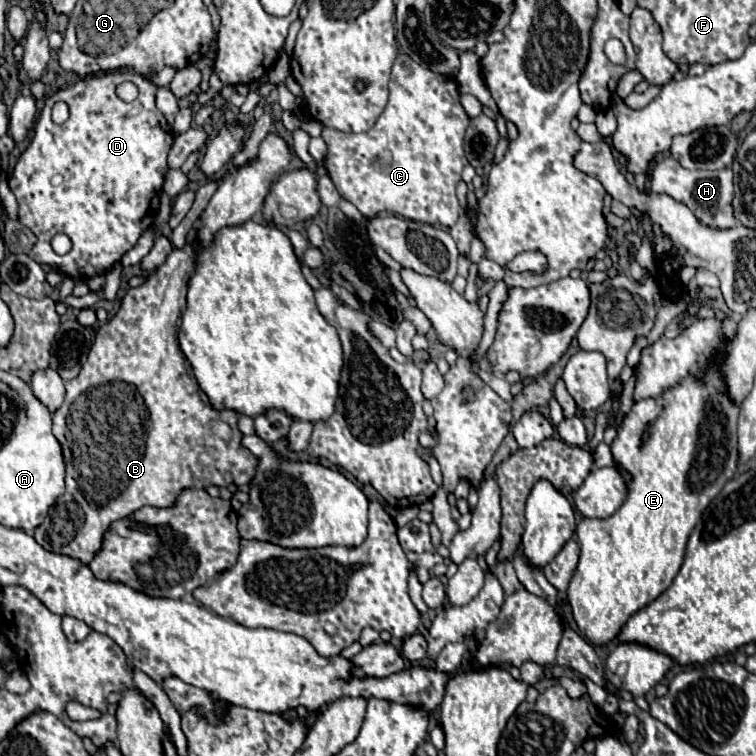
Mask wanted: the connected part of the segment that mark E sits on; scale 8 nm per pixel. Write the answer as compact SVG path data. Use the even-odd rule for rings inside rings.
M706 365L702 373L698 375L690 375L686 379L682 379L678 385L674 385L672 389L664 391L662 397L658 399L644 399L644 401L638 401L634 403L632 411L624 417L620 429L618 429L618 435L614 439L614 443L610 445L612 447L612 453L614 453L614 459L620 463L622 469L626 469L628 473L632 473L632 481L628 481L628 499L624 501L624 505L608 519L581 519L576 527L576 535L578 535L578 543L580 543L580 563L574 571L574 577L570 581L570 587L568 587L568 593L566 593L566 599L570 603L570 609L572 609L572 617L578 625L578 629L582 631L582 635L592 643L592 645L608 645L612 639L618 637L620 629L626 625L626 621L630 619L630 615L634 615L636 611L640 611L644 605L652 603L660 593L664 593L664 589L668 589L668 585L672 583L672 579L676 577L676 573L680 571L680 565L684 561L684 553L686 553L686 543L688 543L688 537L694 529L694 525L698 523L700 515L704 513L704 509L710 505L710 501L720 493L720 489L726 485L726 481L732 479L734 471L736 471L736 465L738 465L738 437L736 437L736 421L738 421L738 405L734 405L730 399L728 399L728 393L726 393L726 385L724 385L724 379L720 375L720 371L712 365ZM644 427L650 427L650 437L646 443L642 443L642 433L644 433Z

